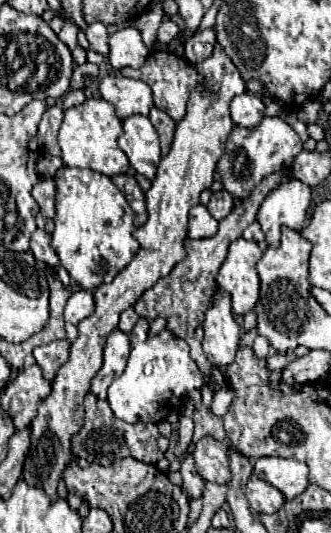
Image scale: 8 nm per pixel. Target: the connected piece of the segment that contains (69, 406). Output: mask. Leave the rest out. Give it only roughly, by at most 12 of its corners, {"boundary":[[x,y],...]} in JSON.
{"boundary":[[219,45],[145,193],[139,251],[95,289],[31,423],[23,481],[57,501],[119,315],[183,259],[245,81]]}

